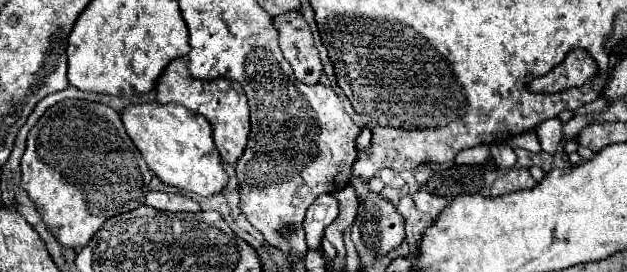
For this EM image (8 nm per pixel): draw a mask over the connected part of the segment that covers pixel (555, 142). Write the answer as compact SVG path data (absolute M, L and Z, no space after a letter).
M557 118L553 120L547 120L543 122L541 126L535 128L539 140L541 140L541 148L547 152L547 154L555 154L559 144L561 144L561 122Z

